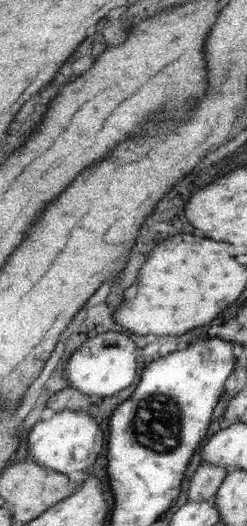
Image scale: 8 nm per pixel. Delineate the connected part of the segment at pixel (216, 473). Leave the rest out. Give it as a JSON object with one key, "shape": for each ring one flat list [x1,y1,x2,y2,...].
{"shape":[[202,464,191,477,187,500,205,501,215,497,231,471,223,466]]}

